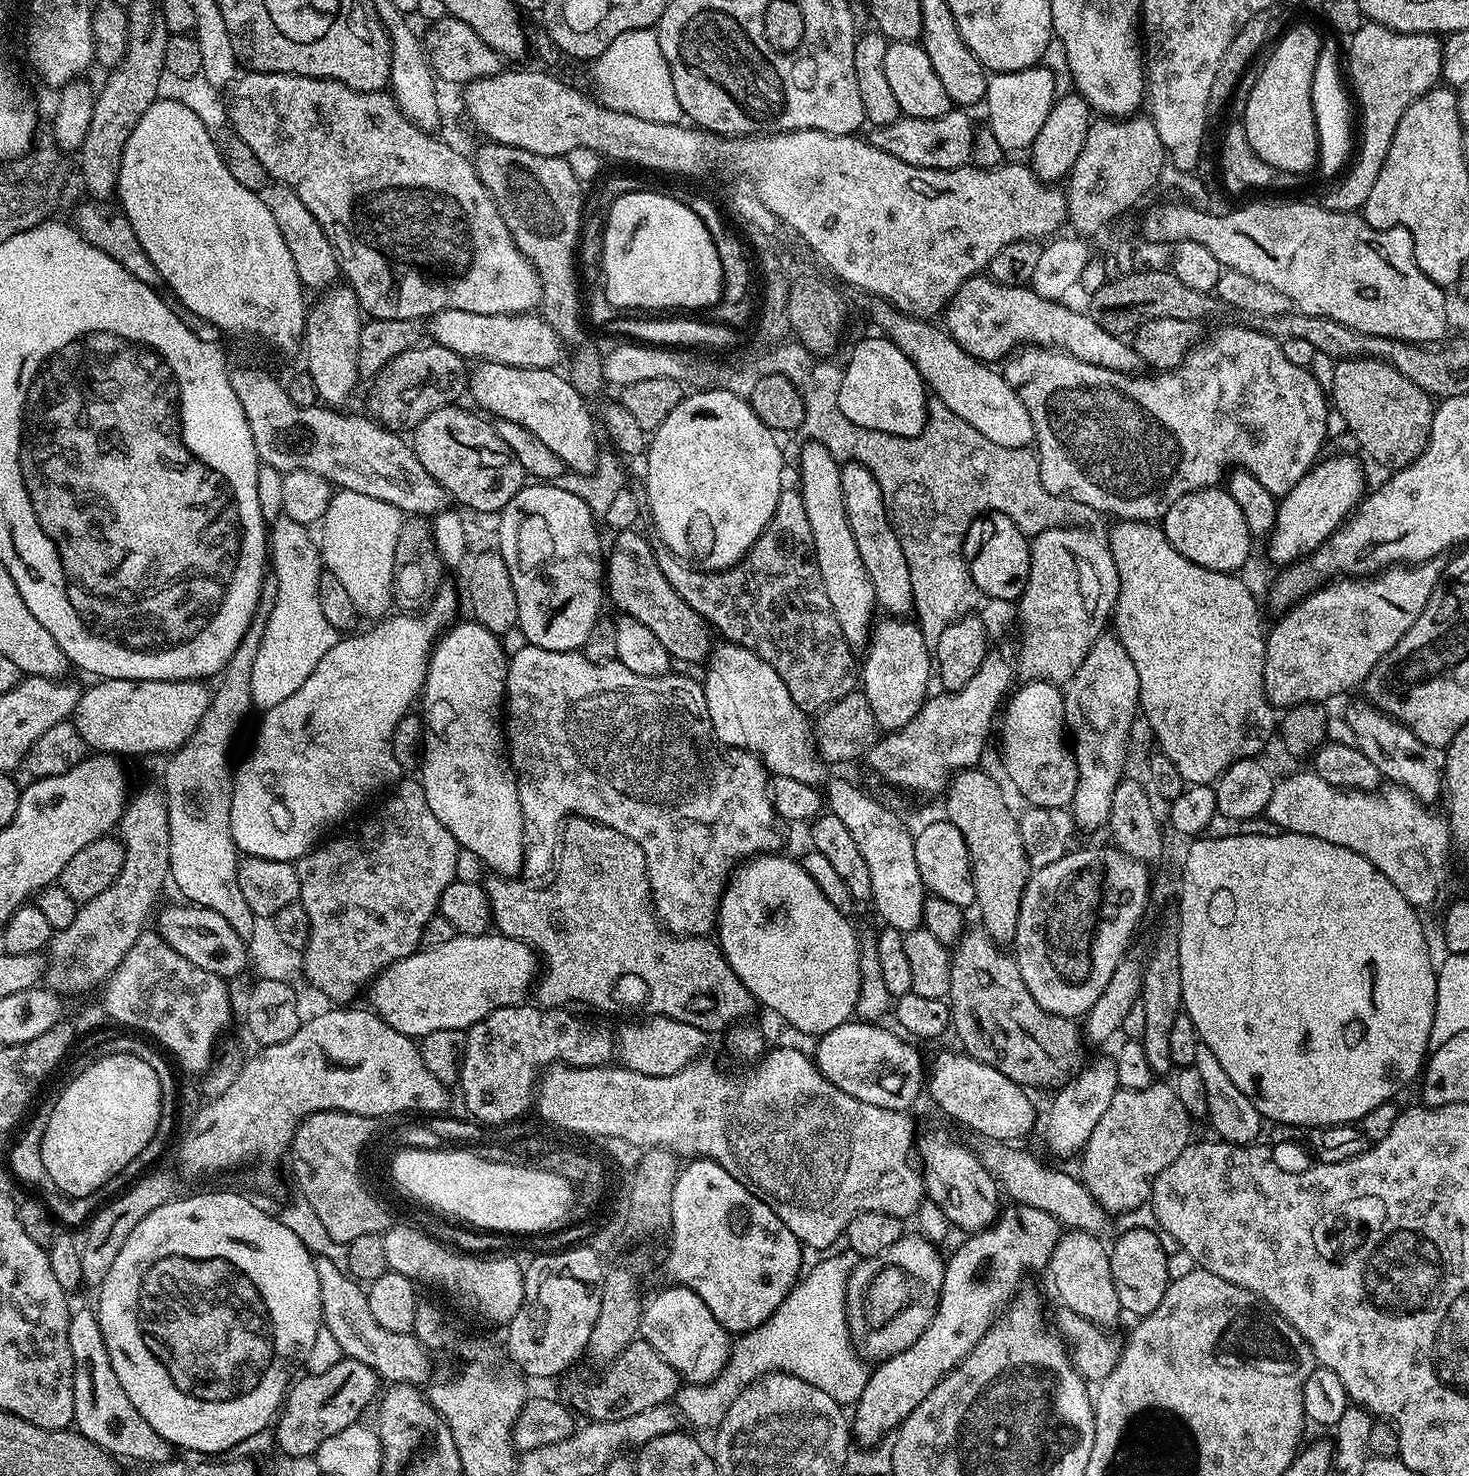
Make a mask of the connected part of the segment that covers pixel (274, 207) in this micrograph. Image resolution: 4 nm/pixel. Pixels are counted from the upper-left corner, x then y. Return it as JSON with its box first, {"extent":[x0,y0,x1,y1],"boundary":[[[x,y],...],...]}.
{"extent":[262,182,338,290],"boundary":[[[272,182],[264,189],[262,195],[266,202],[266,210],[274,214],[274,222],[278,222],[278,230],[282,230],[282,238],[286,238],[286,246],[290,249],[290,258],[294,258],[294,270],[298,270],[300,283],[308,290],[332,288],[338,280],[336,251],[334,246],[330,246],[322,226],[318,226],[318,218],[314,218],[314,214],[310,214],[310,210],[302,206],[302,198],[298,198],[298,194],[290,190],[290,186]]]}

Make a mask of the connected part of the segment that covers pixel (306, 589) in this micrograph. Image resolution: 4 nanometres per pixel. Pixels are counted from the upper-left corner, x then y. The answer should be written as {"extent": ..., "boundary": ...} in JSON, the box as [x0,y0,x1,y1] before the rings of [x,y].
{"extent":[250,515,338,710],"boundary":[[[280,515],[270,524],[270,572],[277,582],[277,597],[251,671],[250,694],[256,710],[273,708],[282,698],[290,698],[314,674],[314,666],[322,662],[326,650],[338,639],[336,628],[326,622],[318,602],[322,561],[317,541],[308,532],[311,531],[307,527],[286,515]]]}

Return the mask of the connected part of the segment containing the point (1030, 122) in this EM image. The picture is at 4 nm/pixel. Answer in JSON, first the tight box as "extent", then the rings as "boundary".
{"extent":[987,66,1056,153],"boundary":[[[1045,66],[1027,68],[1021,72],[997,72],[988,81],[987,127],[994,130],[994,138],[998,138],[998,146],[1009,153],[1019,148],[1031,149],[1034,138],[1038,138],[1038,130],[1042,130],[1042,122],[1046,122],[1046,114],[1050,114],[1053,102],[1056,101],[1056,76]]]}

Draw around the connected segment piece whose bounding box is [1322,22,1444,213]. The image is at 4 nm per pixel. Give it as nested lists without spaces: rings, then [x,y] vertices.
[[[1371,22],[1363,24],[1352,35],[1346,44],[1346,76],[1355,103],[1361,104],[1358,108],[1358,151],[1354,163],[1343,173],[1341,184],[1328,197],[1323,197],[1324,207],[1355,213],[1363,209],[1366,198],[1370,198],[1370,190],[1374,190],[1374,182],[1378,182],[1378,173],[1386,162],[1386,150],[1390,150],[1390,142],[1394,142],[1394,130],[1398,130],[1402,114],[1406,114],[1418,97],[1441,83],[1443,71],[1444,45],[1439,35],[1430,32],[1406,34]]]

